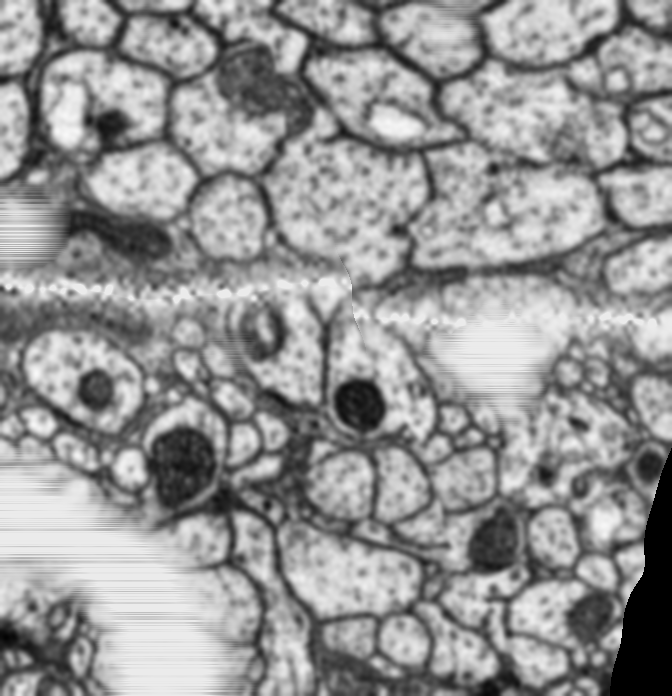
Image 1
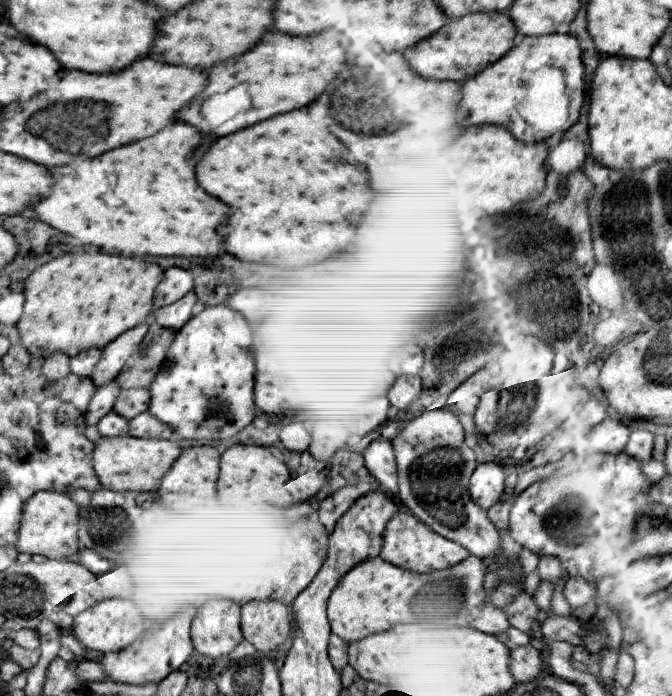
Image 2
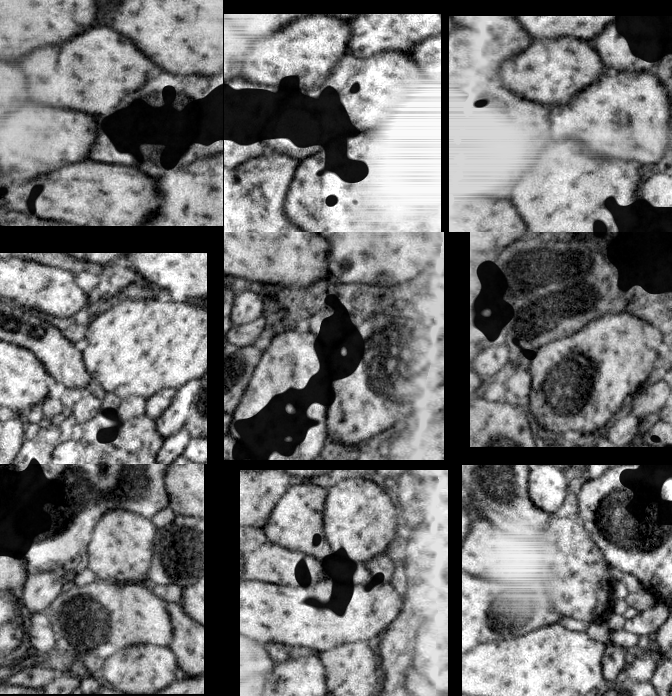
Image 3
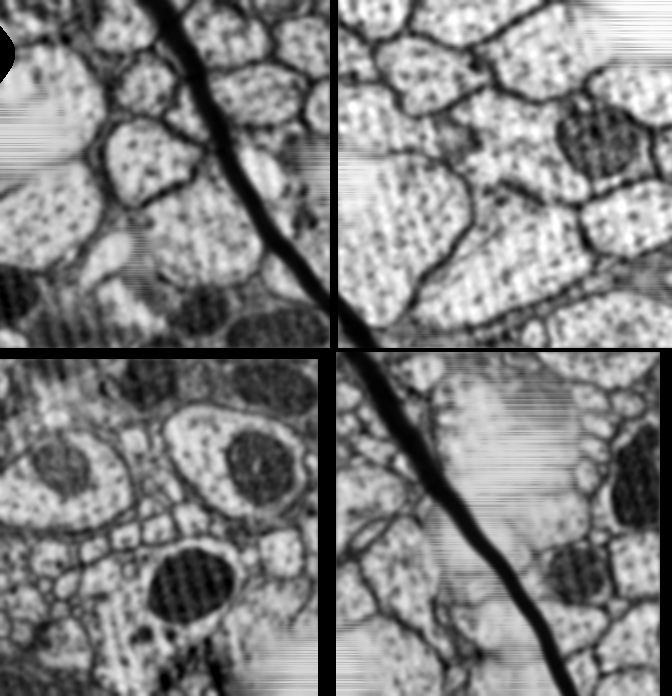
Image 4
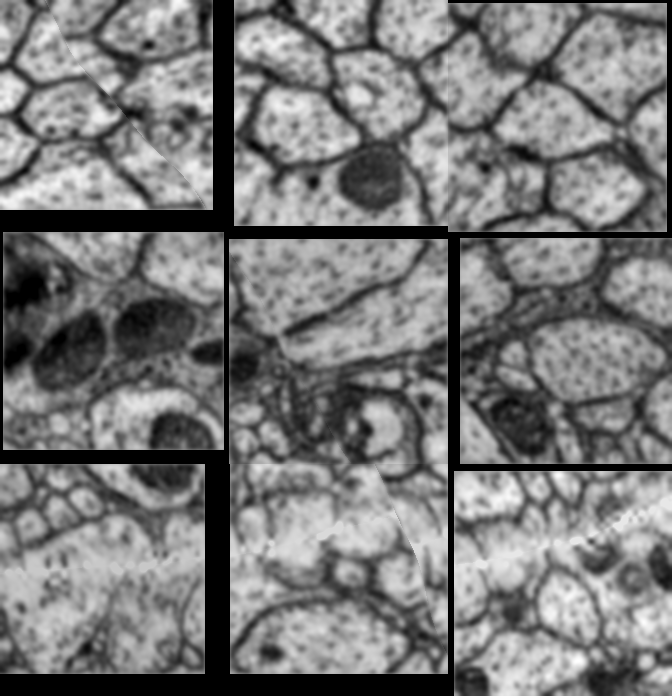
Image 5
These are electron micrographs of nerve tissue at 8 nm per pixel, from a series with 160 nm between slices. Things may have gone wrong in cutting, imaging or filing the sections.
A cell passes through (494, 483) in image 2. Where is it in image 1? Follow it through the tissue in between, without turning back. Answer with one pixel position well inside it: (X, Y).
(131, 473)

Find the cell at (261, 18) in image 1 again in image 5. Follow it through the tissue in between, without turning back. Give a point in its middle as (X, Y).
(193, 86)

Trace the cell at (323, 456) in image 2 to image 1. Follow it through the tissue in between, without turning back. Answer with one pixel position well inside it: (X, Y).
(277, 434)

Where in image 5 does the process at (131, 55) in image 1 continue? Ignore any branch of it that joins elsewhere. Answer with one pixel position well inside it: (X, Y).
(76, 109)

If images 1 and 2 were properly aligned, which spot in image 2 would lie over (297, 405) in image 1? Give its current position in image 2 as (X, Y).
(285, 404)

